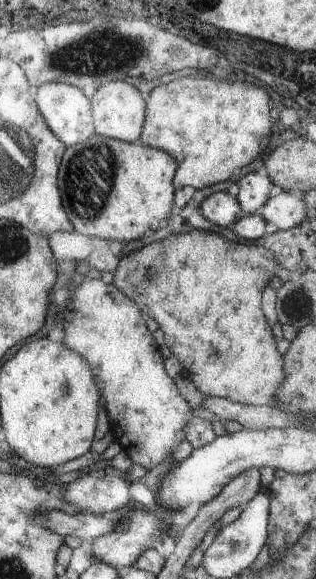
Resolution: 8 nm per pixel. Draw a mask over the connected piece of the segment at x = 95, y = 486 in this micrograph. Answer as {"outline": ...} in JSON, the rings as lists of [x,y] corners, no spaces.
{"outline":[[[117,473],[86,474],[66,484],[64,499],[96,515],[130,505],[130,483]]]}

